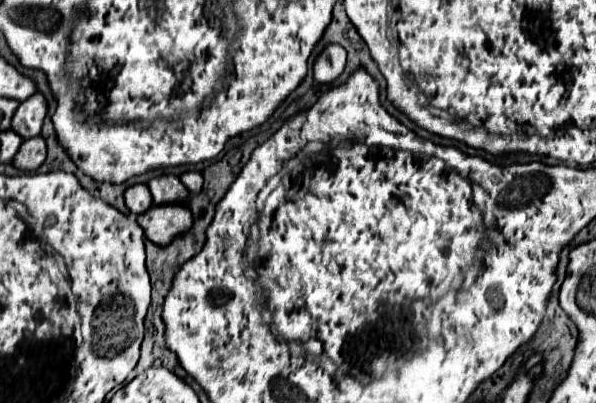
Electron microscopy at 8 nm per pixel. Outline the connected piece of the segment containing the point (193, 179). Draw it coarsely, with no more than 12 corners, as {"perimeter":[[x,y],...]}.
{"perimeter":[[188,171],[180,177],[192,195],[202,191],[202,175]]}

